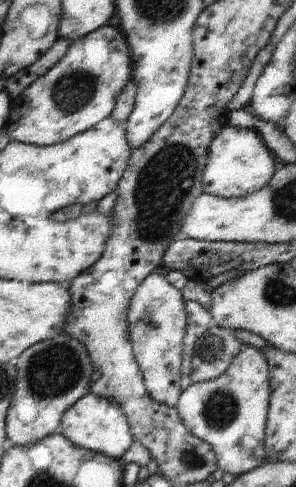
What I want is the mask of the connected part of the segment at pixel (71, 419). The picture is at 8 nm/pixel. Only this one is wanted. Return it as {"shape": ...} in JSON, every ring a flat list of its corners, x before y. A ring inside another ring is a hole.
{"shape":[[89,393,82,396,61,418,59,432,78,447,104,454,109,458,122,461,123,454,134,443,131,429,121,408,105,398]]}

